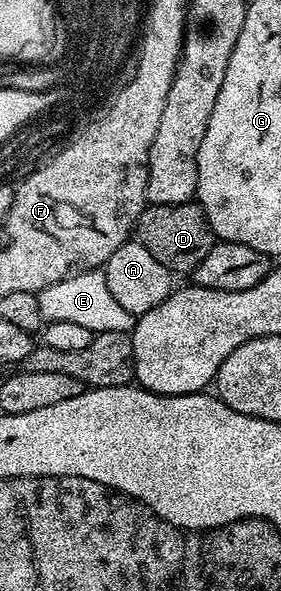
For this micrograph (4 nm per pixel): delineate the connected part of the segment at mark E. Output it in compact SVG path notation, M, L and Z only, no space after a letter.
M102 269L81 270L70 274L65 280L57 280L57 284L49 284L49 288L38 291L41 304L41 316L44 323L66 320L72 324L81 324L96 335L105 332L130 332L134 330L136 315L125 312L113 292L109 292L106 273Z

